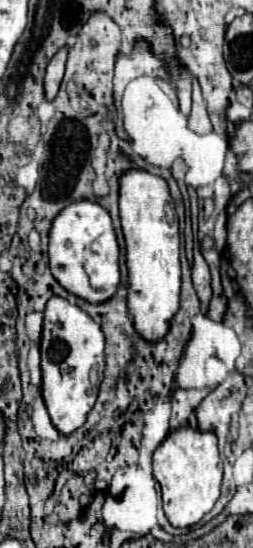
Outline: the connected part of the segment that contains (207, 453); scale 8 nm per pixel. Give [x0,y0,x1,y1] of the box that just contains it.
[152,427,222,527]

